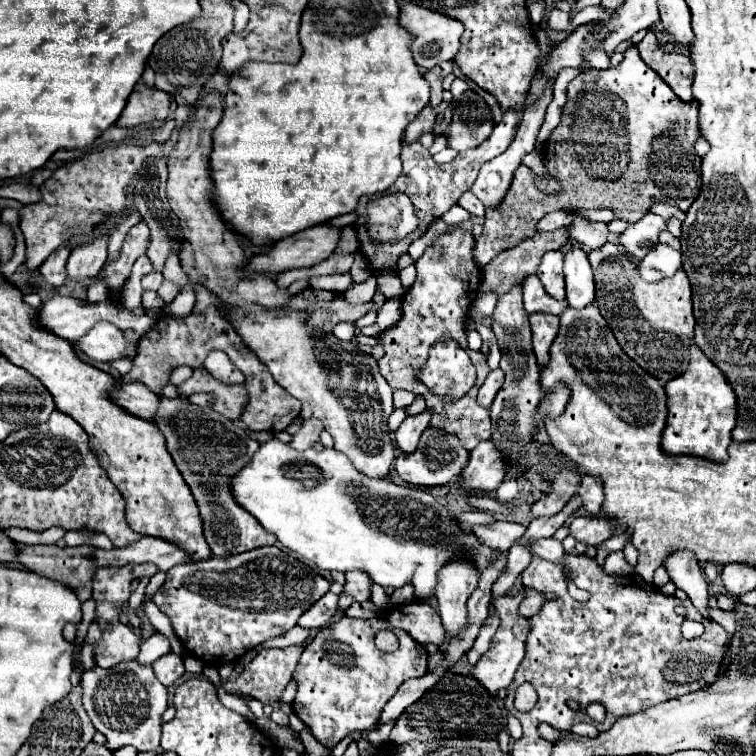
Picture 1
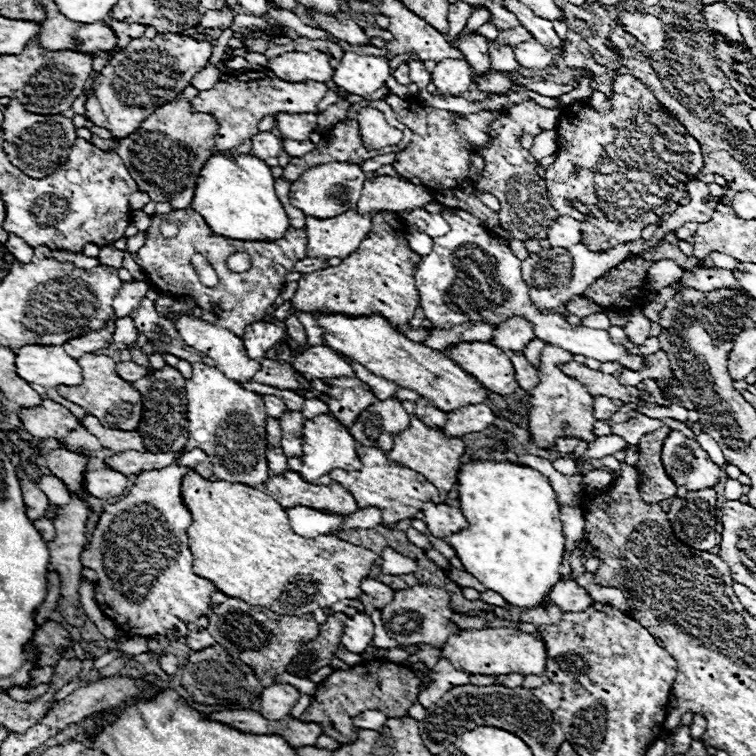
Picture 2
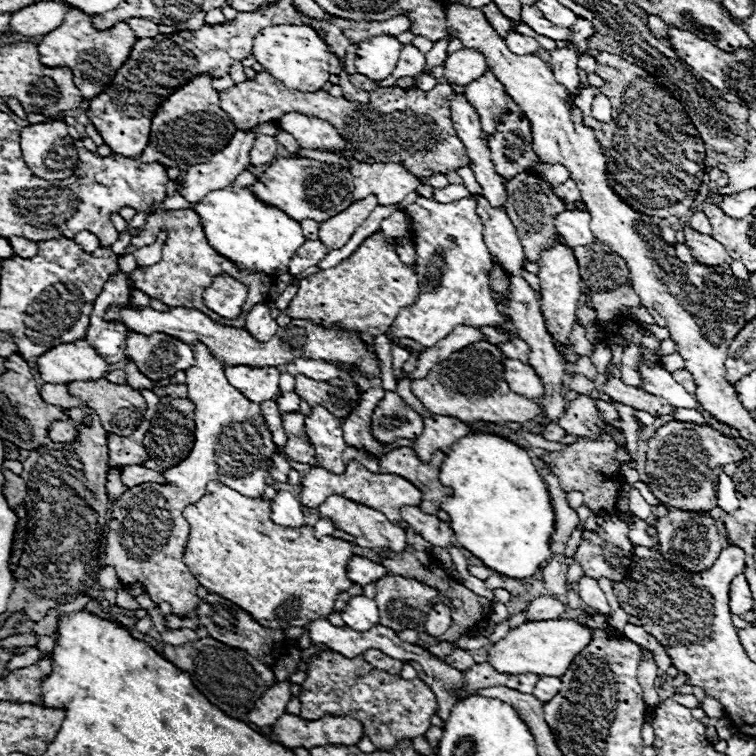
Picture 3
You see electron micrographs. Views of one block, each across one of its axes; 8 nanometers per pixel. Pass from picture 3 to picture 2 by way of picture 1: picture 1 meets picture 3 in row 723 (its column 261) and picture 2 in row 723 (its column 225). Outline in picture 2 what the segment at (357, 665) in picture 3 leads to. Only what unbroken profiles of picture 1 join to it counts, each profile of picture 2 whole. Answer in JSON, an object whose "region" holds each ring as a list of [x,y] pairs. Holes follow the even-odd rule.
{"region":[[[370,660],[350,670],[336,670],[326,680],[322,680],[312,696],[310,708],[300,716],[302,722],[316,722],[322,726],[322,734],[334,738],[340,744],[356,740],[352,730],[352,718],[366,710],[380,710],[390,718],[402,718],[408,708],[418,698],[418,682],[426,678],[426,672],[414,672],[406,664],[396,664],[390,660]]]}

